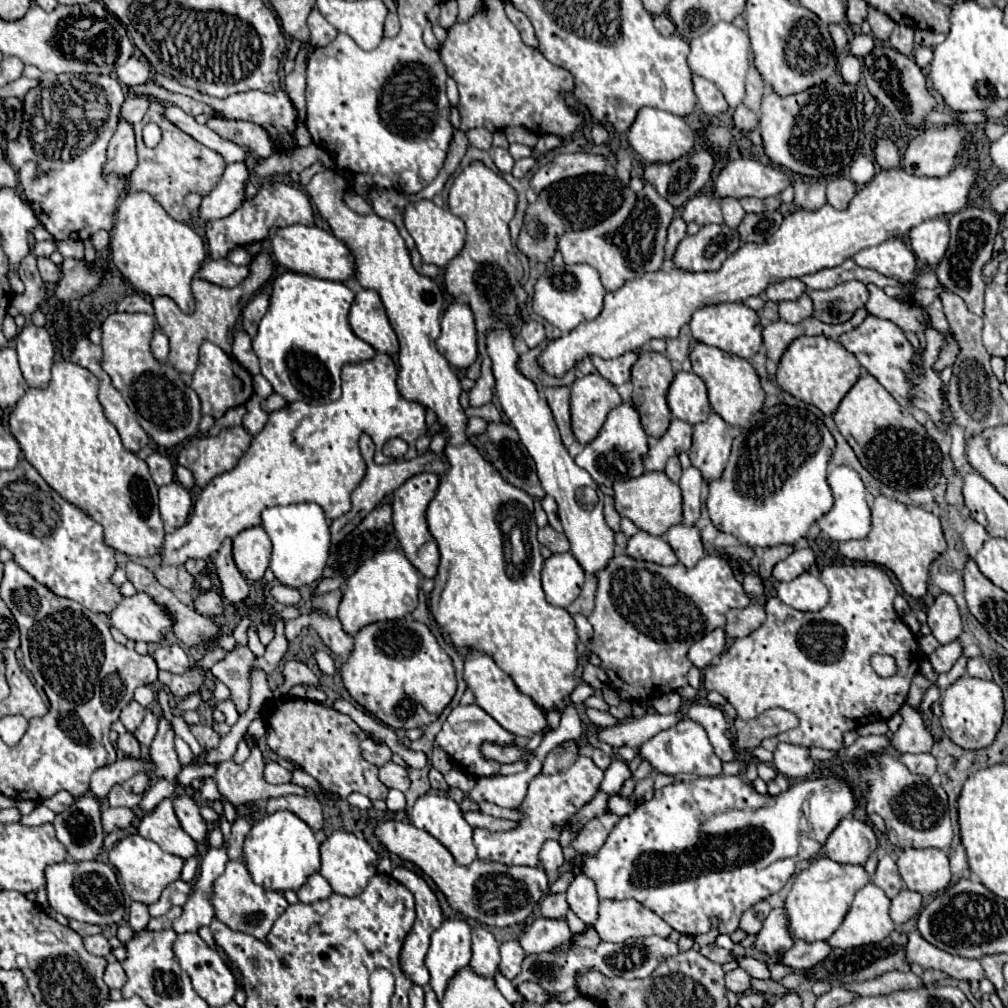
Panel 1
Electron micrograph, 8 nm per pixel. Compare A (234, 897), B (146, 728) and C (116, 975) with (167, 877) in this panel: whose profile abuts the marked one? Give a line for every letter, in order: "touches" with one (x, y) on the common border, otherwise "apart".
A: apart
B: apart
C: apart

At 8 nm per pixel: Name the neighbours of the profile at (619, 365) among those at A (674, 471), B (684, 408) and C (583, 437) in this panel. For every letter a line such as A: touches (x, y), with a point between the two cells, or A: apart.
A: apart
B: apart
C: touches (606, 379)

